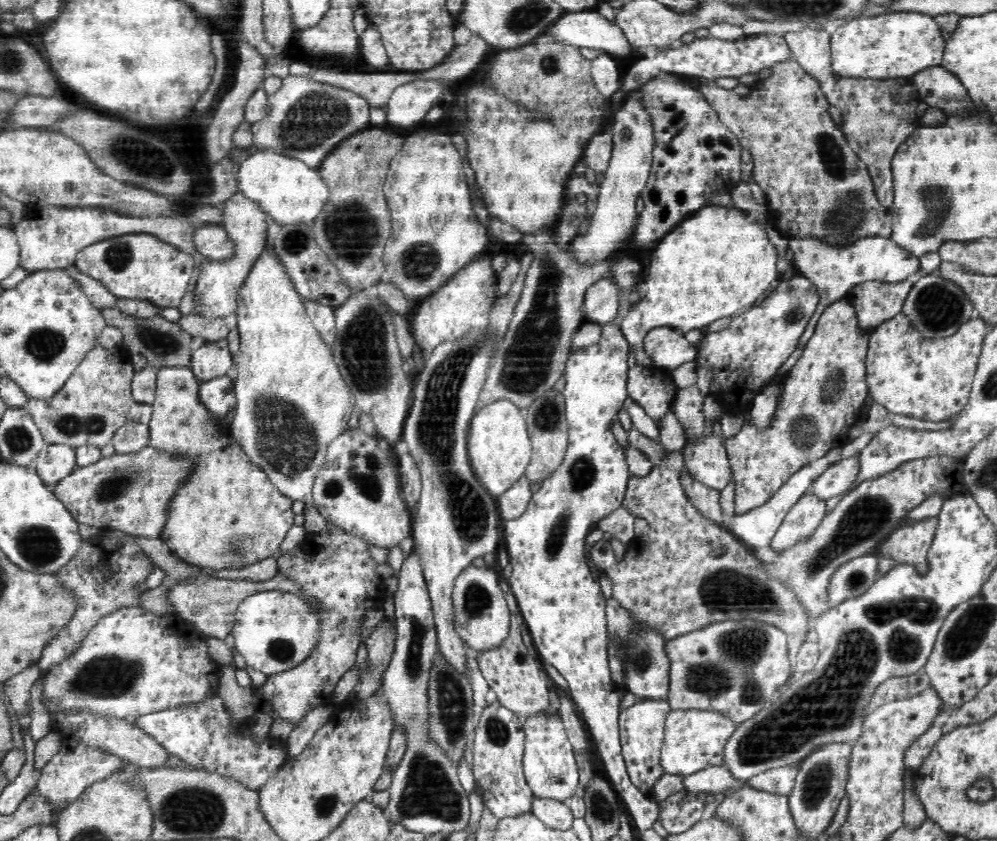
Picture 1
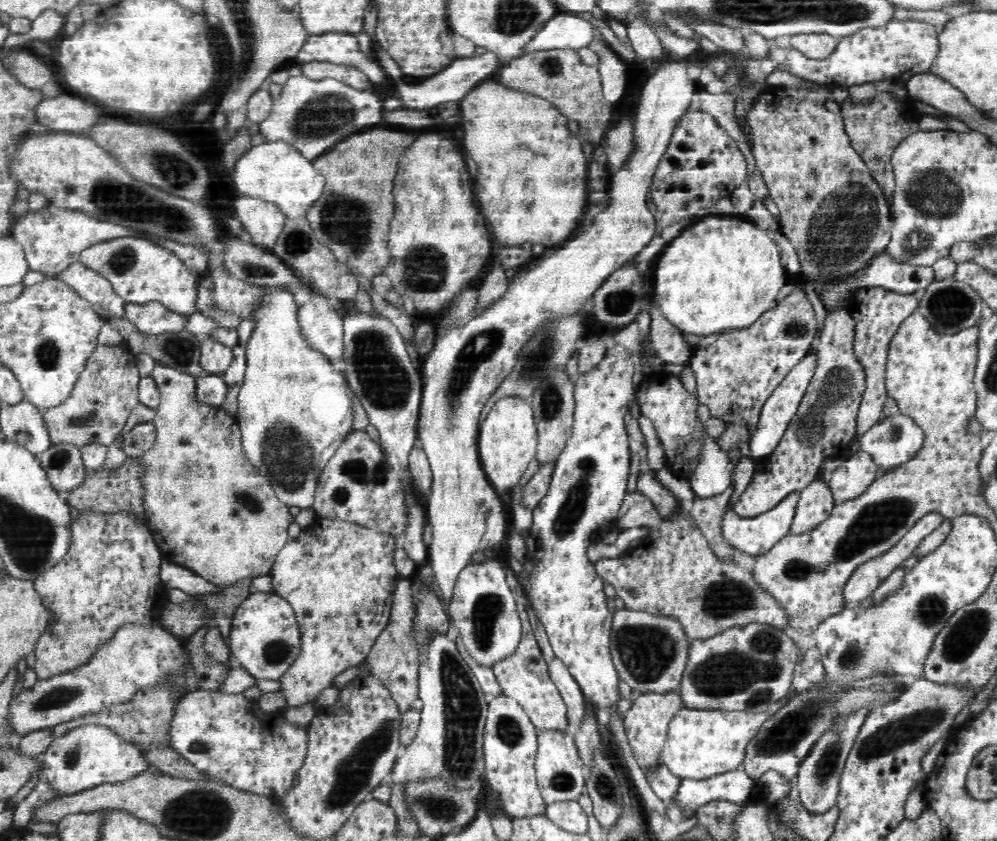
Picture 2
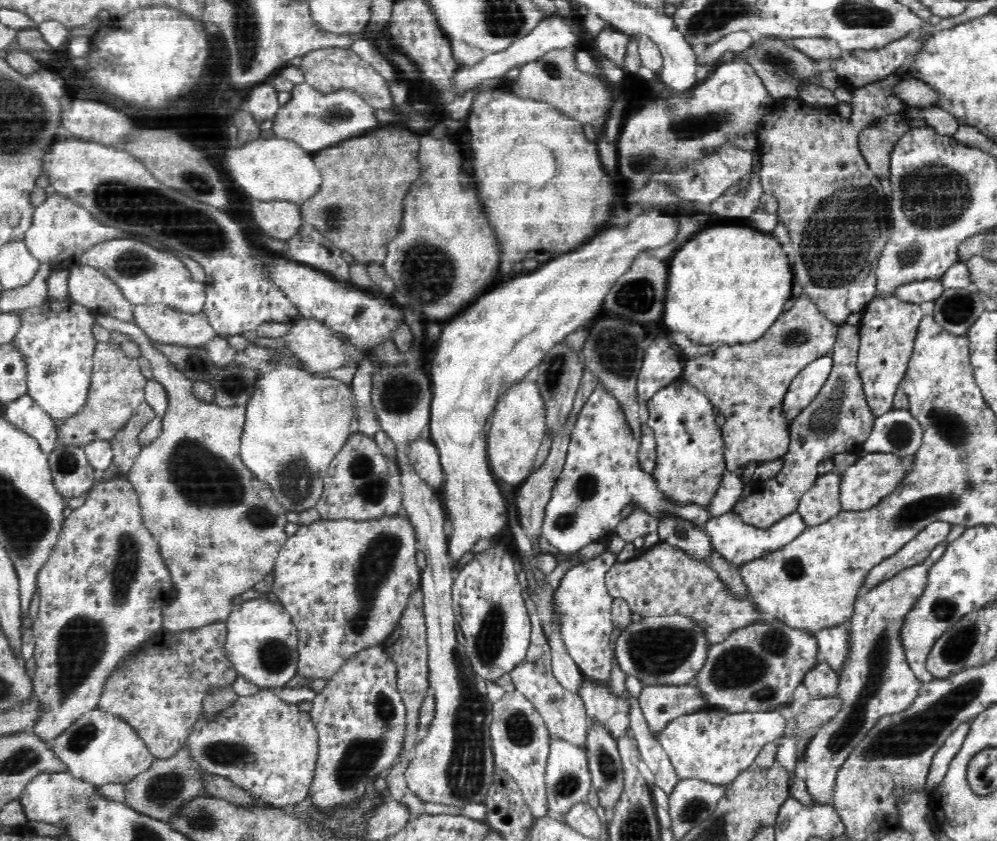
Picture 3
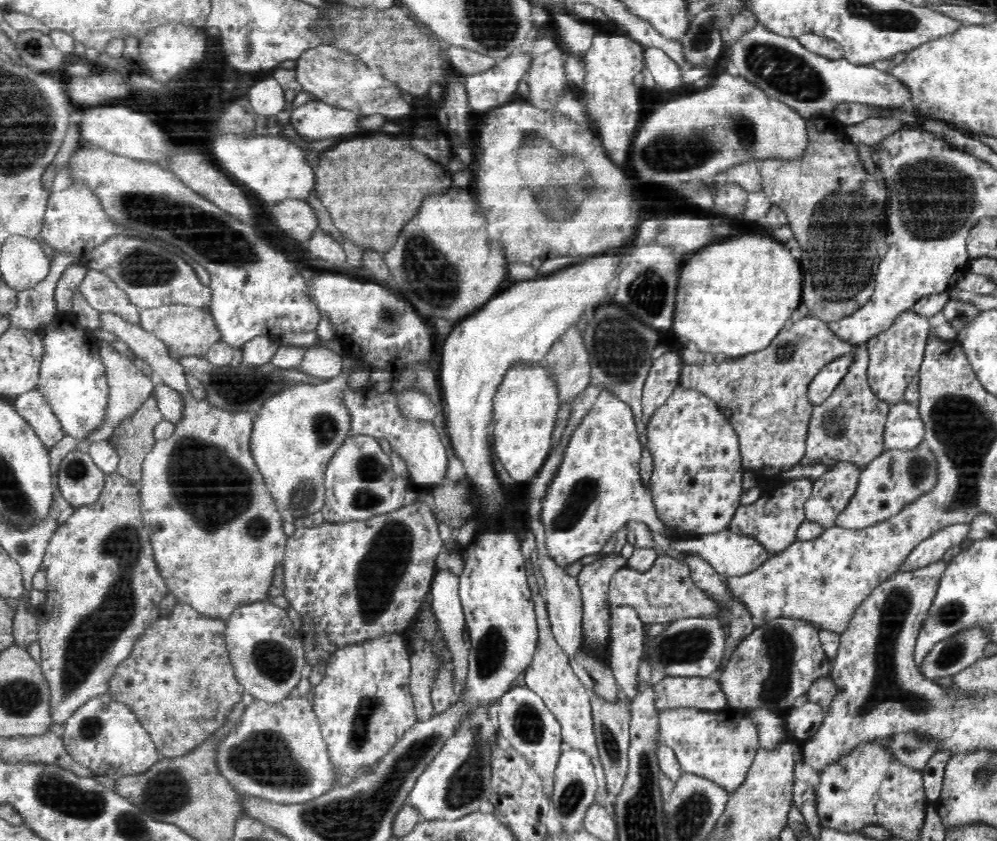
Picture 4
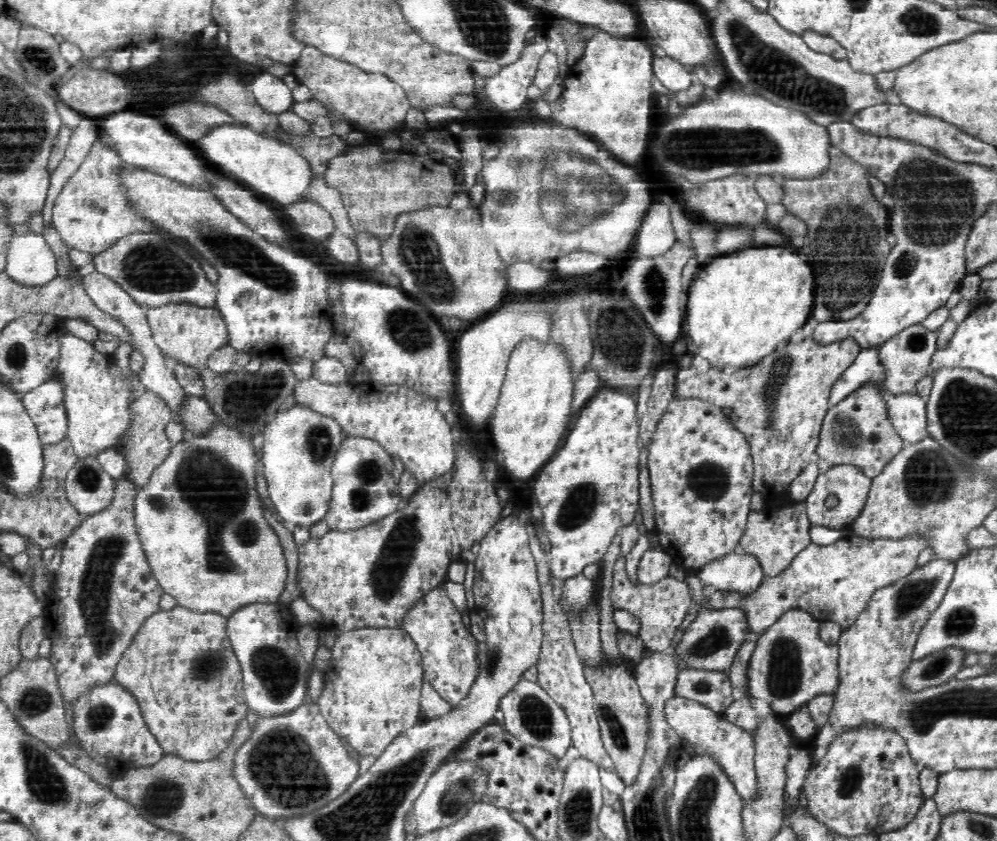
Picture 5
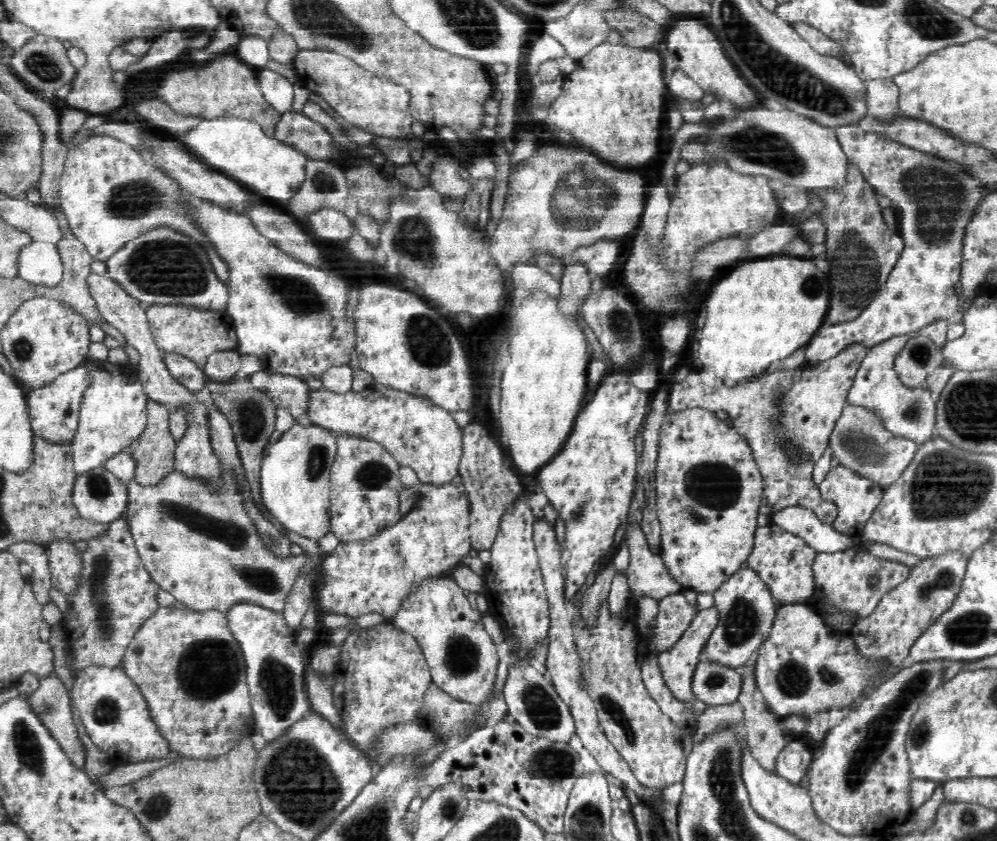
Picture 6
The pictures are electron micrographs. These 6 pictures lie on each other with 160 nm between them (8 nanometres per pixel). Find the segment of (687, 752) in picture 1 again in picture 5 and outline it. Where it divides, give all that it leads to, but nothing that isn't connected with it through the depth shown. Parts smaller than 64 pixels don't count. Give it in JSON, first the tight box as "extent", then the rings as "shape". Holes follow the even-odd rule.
{"extent":[663,696,760,802],"shape":[[[678,696],[666,700],[663,715],[667,724],[671,726],[672,732],[681,739],[682,744],[687,742],[693,748],[695,754],[692,754],[692,756],[710,751],[720,761],[720,765],[724,767],[728,777],[732,779],[733,785],[736,786],[737,793],[741,795],[741,798],[750,802],[758,800],[760,781],[757,780],[755,744],[753,734],[750,731],[725,720],[721,713],[714,712],[704,703]]]}

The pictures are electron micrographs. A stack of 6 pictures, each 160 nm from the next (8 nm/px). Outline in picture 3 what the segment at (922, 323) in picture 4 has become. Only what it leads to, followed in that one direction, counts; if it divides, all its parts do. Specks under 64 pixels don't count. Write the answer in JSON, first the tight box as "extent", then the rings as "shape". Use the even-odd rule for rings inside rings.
{"extent":[857,296,921,416],"shape":[[[897,296],[882,297],[880,300],[872,298],[865,306],[864,320],[860,326],[860,354],[857,356],[857,369],[863,382],[863,389],[873,415],[882,416],[885,412],[893,409],[893,398],[900,388],[913,354],[913,342],[919,322],[921,321],[920,305],[900,300]]]}

